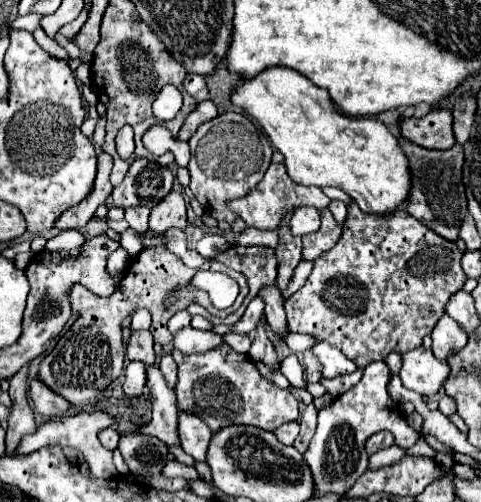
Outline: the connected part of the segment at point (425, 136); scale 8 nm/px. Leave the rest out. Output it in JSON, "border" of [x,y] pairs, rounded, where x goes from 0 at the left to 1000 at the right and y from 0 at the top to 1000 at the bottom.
{"border":[[[906,215],[877,235],[836,239],[832,271],[877,295],[931,299],[948,287],[940,263],[940,223],[923,215]]]}

